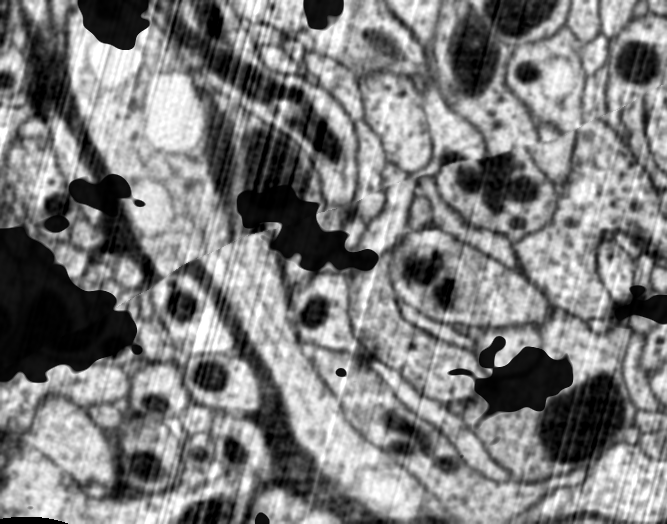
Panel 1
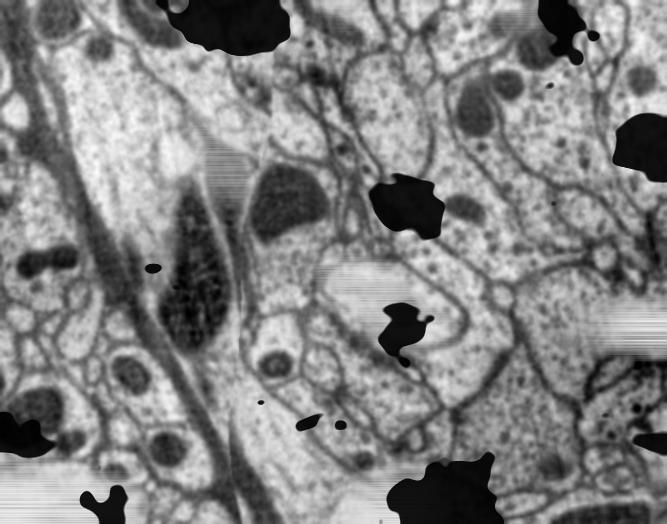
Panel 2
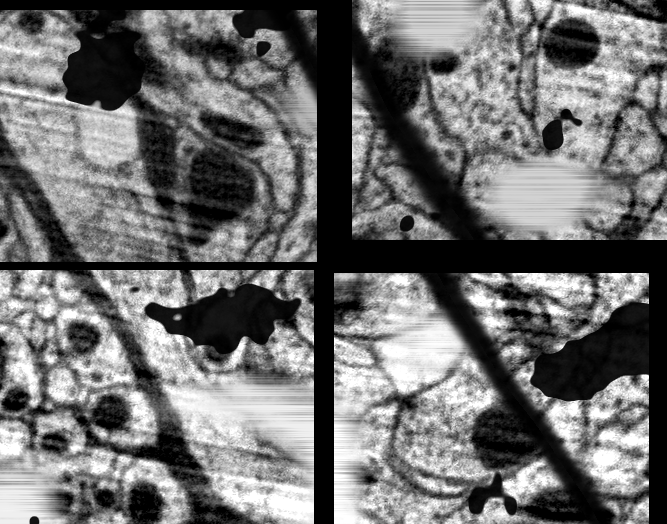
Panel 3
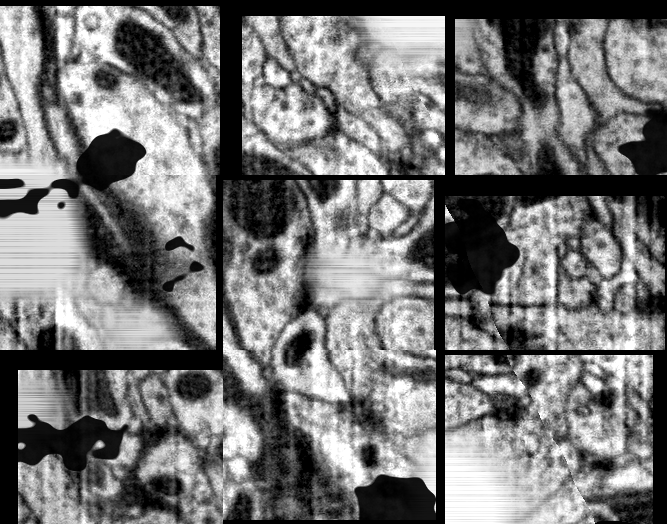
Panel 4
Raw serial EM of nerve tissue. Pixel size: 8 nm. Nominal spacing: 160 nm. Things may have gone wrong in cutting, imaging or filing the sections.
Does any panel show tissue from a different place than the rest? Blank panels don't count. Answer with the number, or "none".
none

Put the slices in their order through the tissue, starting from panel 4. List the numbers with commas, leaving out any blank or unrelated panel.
4, 1, 3, 2

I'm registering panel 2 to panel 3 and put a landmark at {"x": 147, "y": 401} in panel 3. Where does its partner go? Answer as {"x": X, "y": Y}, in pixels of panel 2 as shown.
{"x": 213, "y": 443}

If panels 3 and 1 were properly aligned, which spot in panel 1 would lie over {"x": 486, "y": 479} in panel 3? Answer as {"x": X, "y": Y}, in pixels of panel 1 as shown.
{"x": 555, "y": 468}

